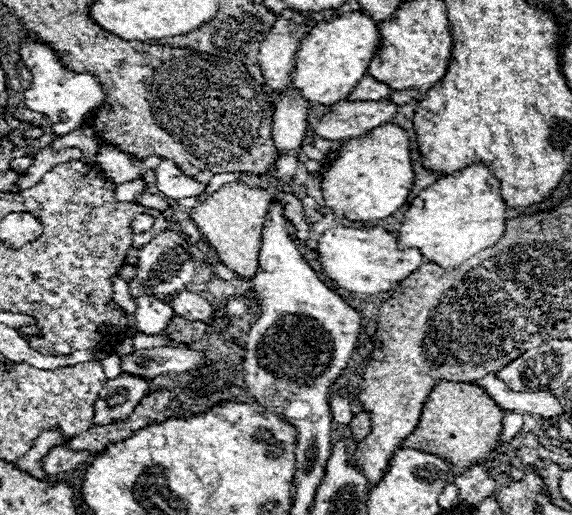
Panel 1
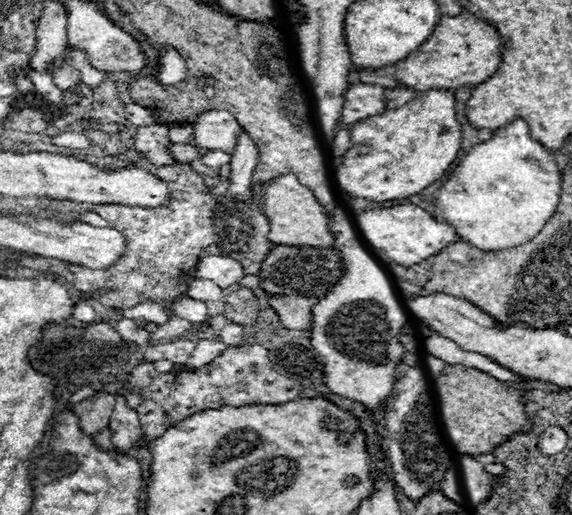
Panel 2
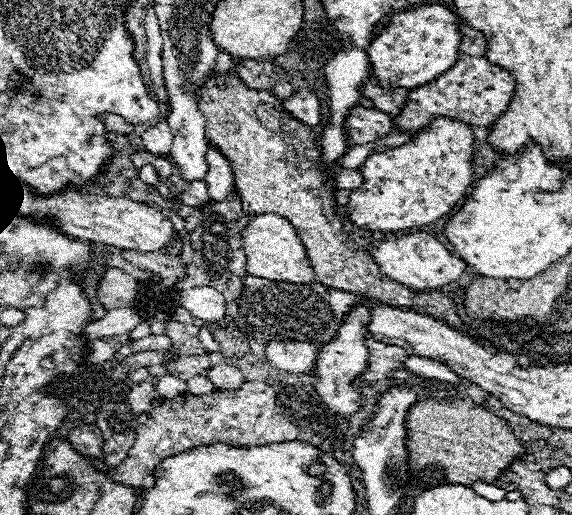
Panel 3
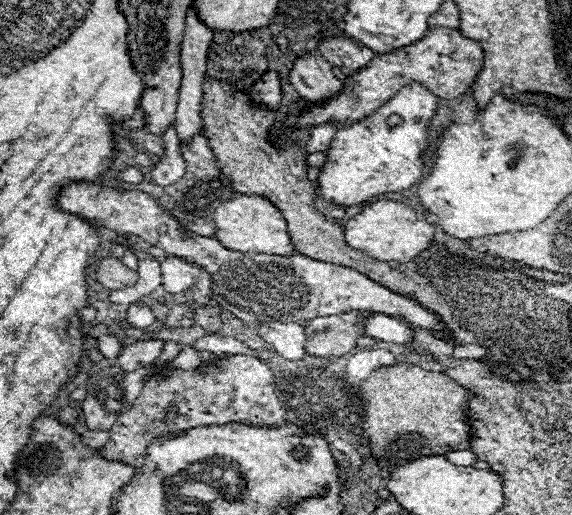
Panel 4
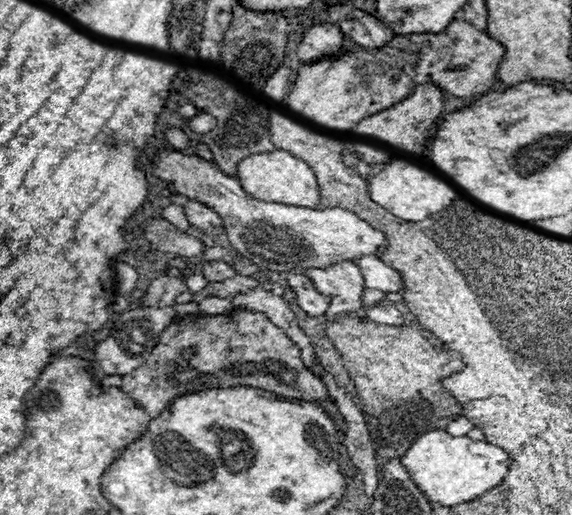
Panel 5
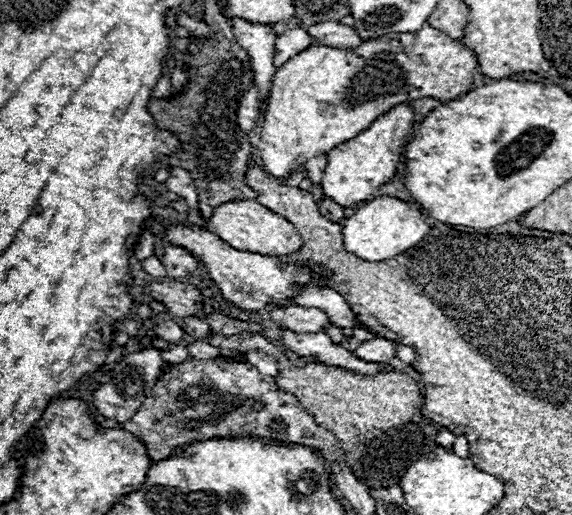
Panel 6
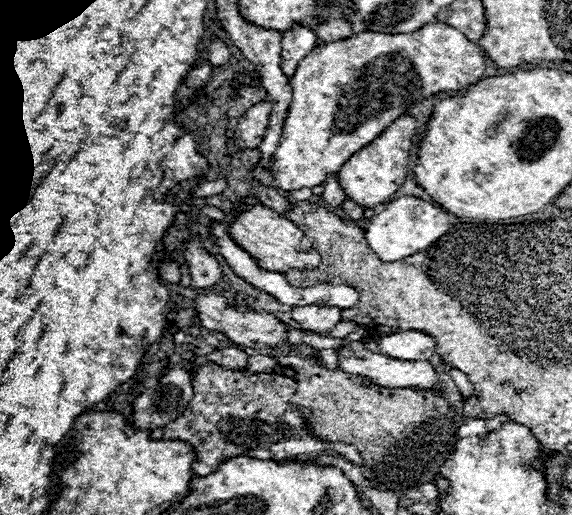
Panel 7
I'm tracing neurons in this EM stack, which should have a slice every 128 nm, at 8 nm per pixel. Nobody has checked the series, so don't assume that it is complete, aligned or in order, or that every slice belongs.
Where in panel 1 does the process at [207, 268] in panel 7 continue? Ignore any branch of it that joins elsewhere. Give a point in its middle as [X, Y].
[153, 315]

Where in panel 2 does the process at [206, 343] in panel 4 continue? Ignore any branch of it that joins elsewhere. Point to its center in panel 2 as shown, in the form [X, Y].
[154, 314]

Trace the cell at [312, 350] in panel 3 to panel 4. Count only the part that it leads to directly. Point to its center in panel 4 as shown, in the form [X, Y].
[288, 340]

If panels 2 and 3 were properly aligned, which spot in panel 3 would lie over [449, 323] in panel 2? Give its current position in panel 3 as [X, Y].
[462, 358]

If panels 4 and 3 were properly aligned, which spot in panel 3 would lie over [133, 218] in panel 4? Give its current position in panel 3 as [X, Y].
[157, 240]

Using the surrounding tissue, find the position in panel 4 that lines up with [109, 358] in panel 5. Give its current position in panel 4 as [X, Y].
[99, 406]

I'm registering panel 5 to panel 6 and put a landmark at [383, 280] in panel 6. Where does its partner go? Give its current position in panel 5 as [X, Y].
[406, 240]

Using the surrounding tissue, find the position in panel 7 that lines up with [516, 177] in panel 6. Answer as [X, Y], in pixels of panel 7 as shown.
[533, 171]

